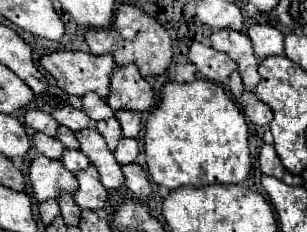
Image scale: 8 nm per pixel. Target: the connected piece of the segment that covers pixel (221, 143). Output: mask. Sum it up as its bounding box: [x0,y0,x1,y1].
[144,78,250,190]

